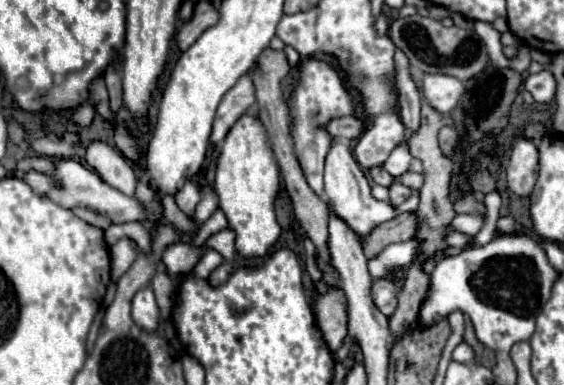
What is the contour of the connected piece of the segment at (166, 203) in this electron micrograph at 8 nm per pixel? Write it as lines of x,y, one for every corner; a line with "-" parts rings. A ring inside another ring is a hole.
164,193
164,195
160,195
160,203
162,203
162,209
164,209
164,219
166,221
176,225
180,231
186,231
186,233
194,231
192,221
174,203
174,196

